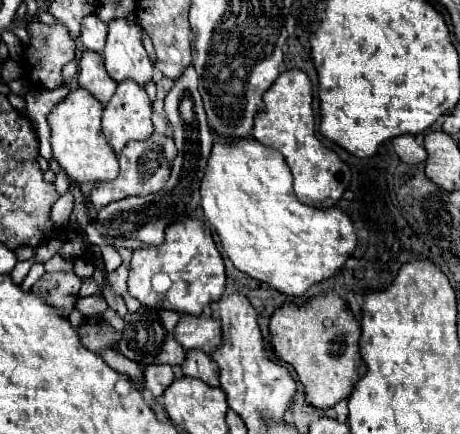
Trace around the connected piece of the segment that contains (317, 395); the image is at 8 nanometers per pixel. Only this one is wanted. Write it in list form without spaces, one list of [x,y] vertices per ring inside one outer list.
[[[334,292],[314,298],[308,306],[280,306],[270,318],[270,334],[276,356],[298,372],[306,402],[318,410],[330,410],[348,398],[354,384],[366,374],[366,364],[358,350],[360,322]]]

